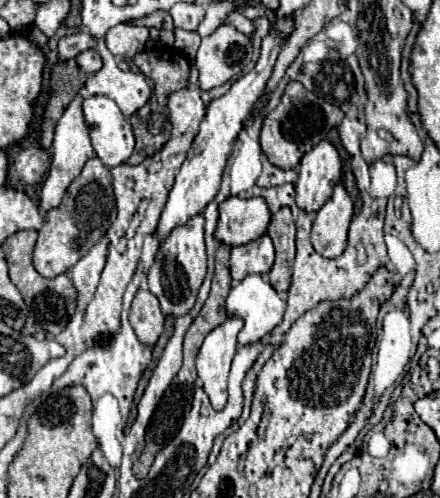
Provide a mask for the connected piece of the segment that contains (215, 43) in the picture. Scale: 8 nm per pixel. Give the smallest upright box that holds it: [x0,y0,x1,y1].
[196,25,252,89]

